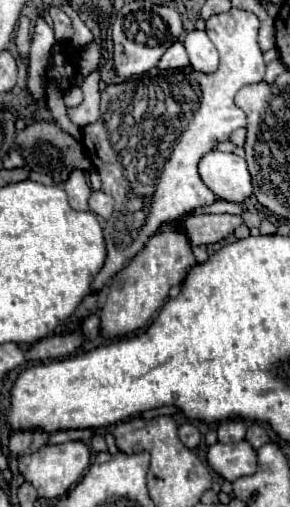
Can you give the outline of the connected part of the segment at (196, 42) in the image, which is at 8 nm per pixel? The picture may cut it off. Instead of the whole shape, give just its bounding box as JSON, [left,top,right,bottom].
[185,30,219,74]

